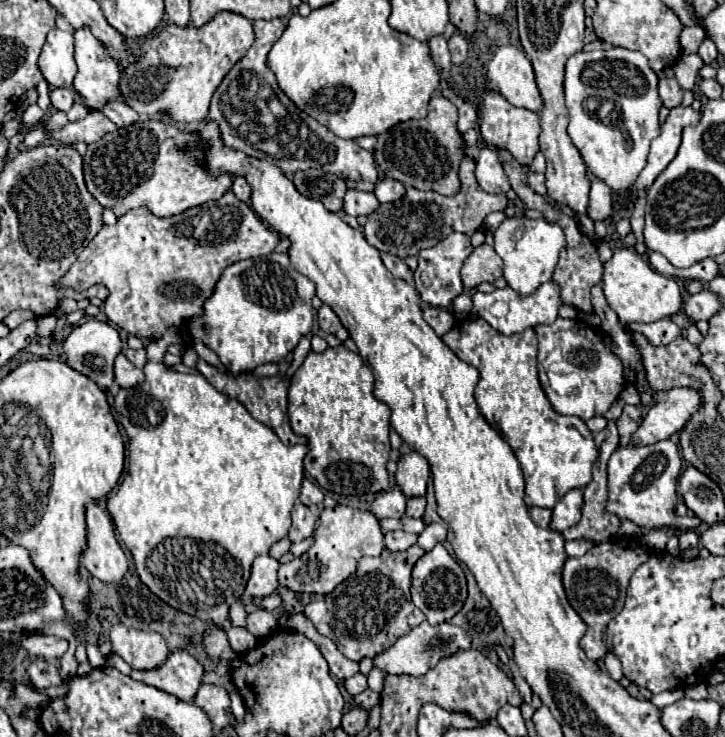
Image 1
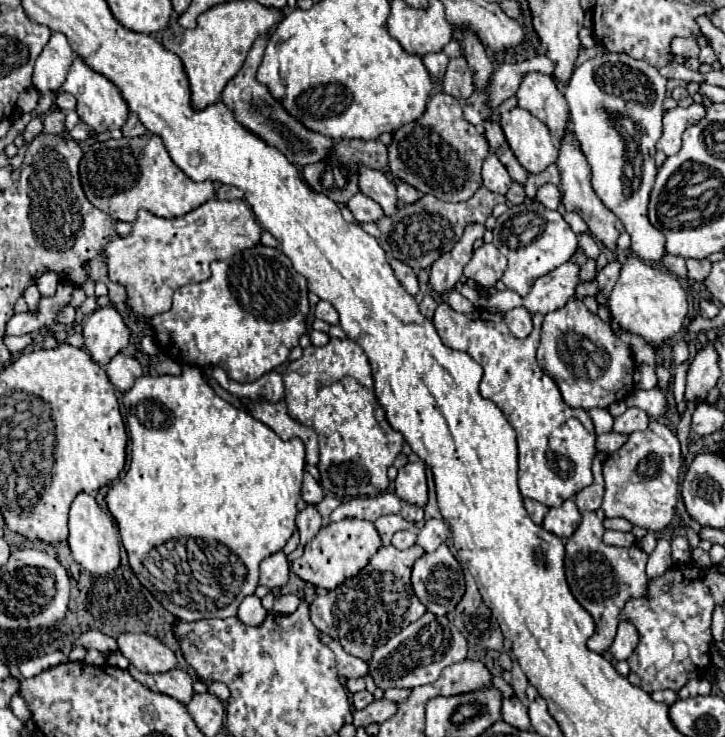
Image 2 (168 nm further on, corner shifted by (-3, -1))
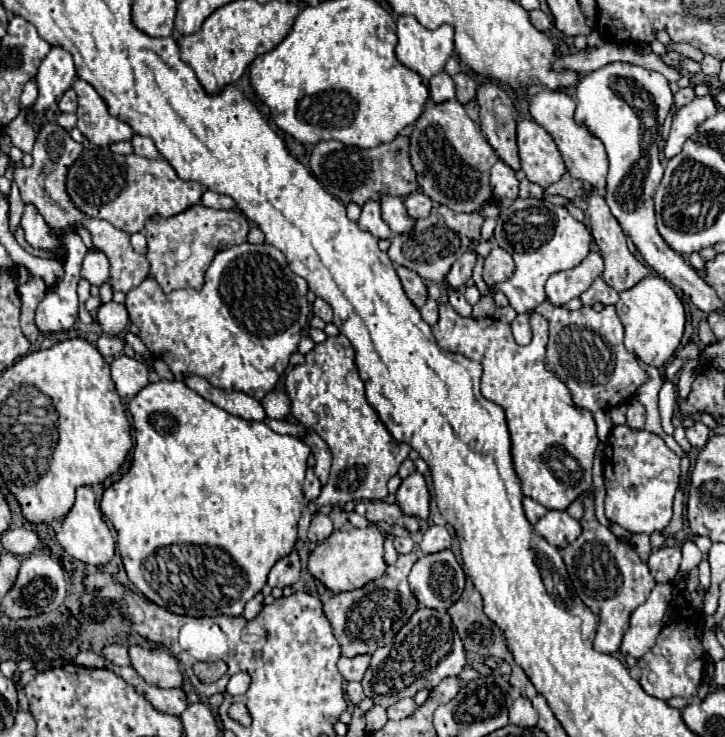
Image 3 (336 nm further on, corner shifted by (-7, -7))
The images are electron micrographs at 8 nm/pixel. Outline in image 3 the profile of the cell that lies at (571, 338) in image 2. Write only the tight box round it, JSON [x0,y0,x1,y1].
[535,302,647,412]

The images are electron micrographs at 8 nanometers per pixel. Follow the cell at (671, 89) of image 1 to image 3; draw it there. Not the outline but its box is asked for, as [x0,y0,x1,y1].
[675,86,695,108]

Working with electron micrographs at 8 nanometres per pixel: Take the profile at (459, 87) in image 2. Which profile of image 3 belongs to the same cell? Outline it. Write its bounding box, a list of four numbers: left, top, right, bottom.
[453,72,477,106]

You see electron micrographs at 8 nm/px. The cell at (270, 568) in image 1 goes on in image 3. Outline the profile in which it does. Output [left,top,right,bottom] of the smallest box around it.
[269,550,301,588]

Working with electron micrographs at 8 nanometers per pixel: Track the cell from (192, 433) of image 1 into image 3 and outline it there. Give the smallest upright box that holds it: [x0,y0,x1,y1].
[101,380,311,616]

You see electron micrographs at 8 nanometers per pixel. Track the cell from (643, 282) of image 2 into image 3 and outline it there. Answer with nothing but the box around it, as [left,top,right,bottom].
[615,276,685,366]

